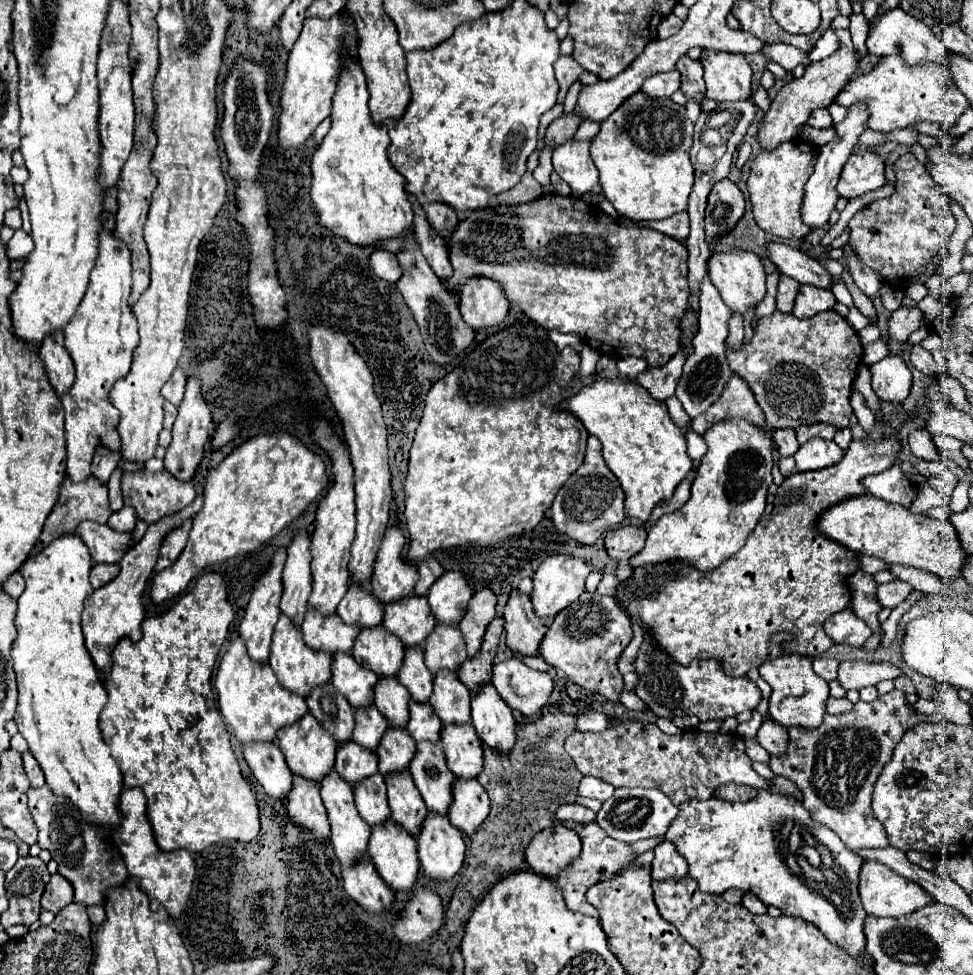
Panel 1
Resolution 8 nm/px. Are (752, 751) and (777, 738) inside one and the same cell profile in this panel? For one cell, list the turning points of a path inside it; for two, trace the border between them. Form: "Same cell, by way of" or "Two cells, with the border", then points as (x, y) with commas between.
Two cells, with the border (756, 738), (756, 741), (758, 741), (758, 743), (764, 749), (766, 749), (766, 751), (768, 751), (771, 757)

